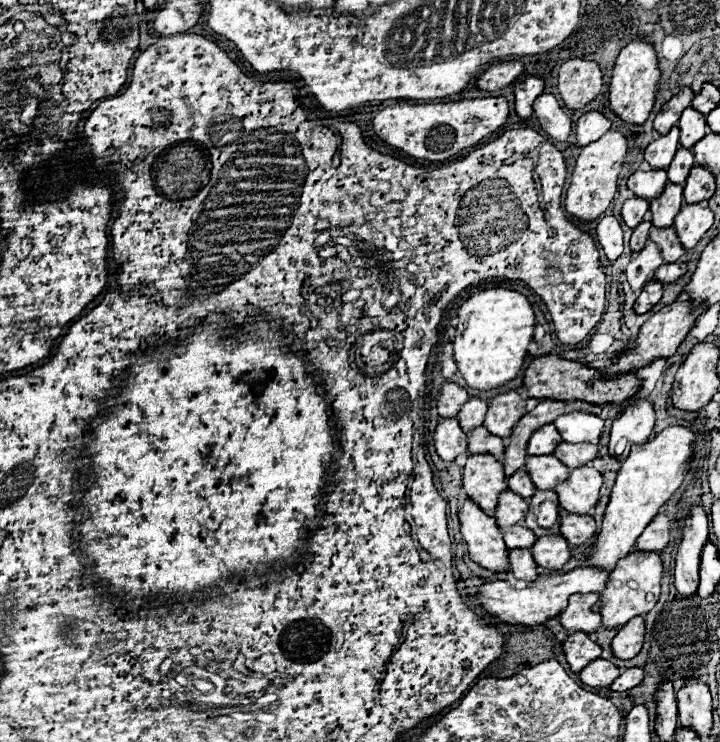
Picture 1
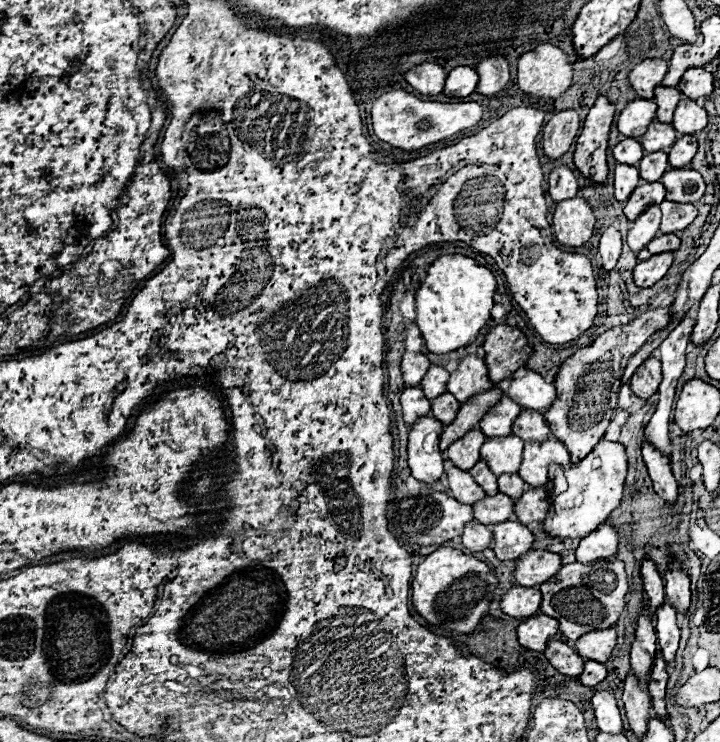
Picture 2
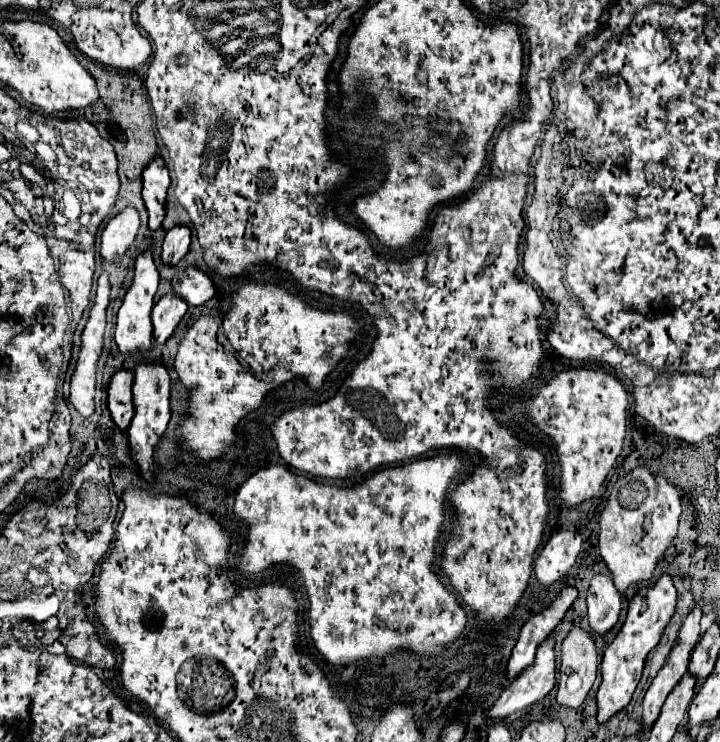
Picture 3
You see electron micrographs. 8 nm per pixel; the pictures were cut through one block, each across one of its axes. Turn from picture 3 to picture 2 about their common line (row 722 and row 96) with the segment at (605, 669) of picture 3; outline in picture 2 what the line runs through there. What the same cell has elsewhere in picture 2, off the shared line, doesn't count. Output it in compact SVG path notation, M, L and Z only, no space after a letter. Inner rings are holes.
M598 96L596 104L590 108L584 120L582 134L578 136L578 144L574 150L574 166L586 180L590 180L590 184L606 182L606 146L614 112L614 104L610 104L608 98Z

